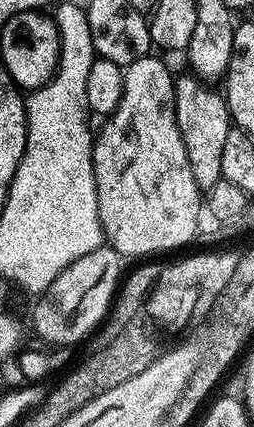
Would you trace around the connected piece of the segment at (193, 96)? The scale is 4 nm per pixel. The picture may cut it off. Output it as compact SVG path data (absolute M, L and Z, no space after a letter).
M198 75L179 76L175 82L175 117L181 130L181 138L185 142L185 154L189 154L189 166L193 170L193 178L201 190L211 189L215 183L223 179L221 174L221 153L225 151L225 137L233 126L231 111L227 109L227 97L222 91L214 92Z

